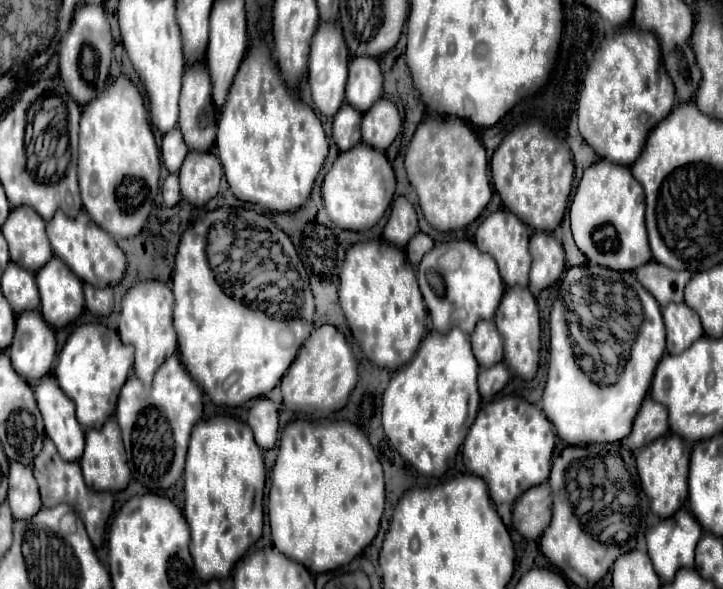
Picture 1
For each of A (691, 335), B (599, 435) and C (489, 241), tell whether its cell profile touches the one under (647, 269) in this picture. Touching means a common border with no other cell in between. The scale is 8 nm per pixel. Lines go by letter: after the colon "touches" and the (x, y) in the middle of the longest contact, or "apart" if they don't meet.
A: touches (672, 302)
B: touches (647, 290)
C: apart

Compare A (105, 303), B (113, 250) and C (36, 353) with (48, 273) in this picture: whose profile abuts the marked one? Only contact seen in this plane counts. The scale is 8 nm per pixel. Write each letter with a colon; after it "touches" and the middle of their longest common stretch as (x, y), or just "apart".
A: touches (83, 295)
B: touches (69, 267)
C: touches (46, 320)

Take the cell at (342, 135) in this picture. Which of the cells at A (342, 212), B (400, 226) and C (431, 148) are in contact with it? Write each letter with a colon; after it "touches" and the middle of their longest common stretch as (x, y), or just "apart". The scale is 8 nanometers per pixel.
A: touches (351, 147)
B: apart
C: apart

